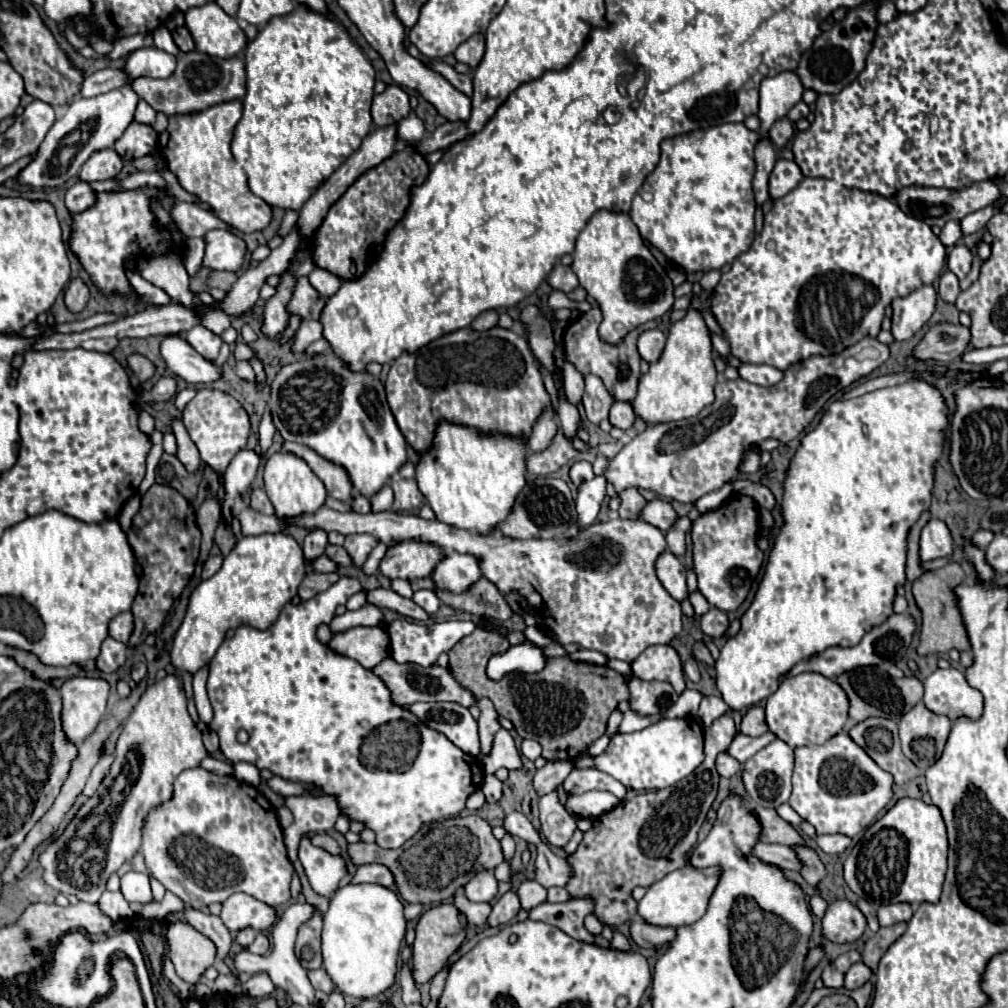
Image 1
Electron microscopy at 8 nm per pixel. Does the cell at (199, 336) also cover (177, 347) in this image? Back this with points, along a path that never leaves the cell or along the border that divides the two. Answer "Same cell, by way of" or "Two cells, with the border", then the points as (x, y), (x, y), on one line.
Two cells, with the border (183, 334), (187, 342), (205, 360), (215, 363)

